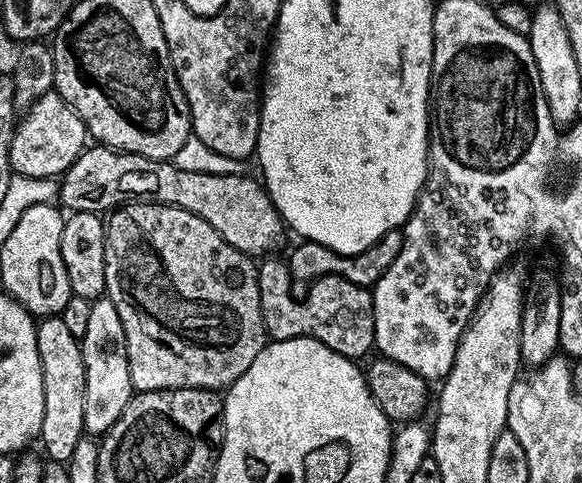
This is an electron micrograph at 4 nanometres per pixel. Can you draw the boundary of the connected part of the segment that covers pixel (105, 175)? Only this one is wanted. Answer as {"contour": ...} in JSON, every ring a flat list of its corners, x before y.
{"contour":[[94,143,83,149,66,168,60,178,58,197,67,210,99,215,109,214,135,199,175,205,192,211,192,215,200,215,204,223,212,223,222,238,241,253,259,255,281,243,284,222,265,184,246,176,242,173,208,175,200,171,180,171,173,160,153,161,144,155,119,153,117,149]]}

